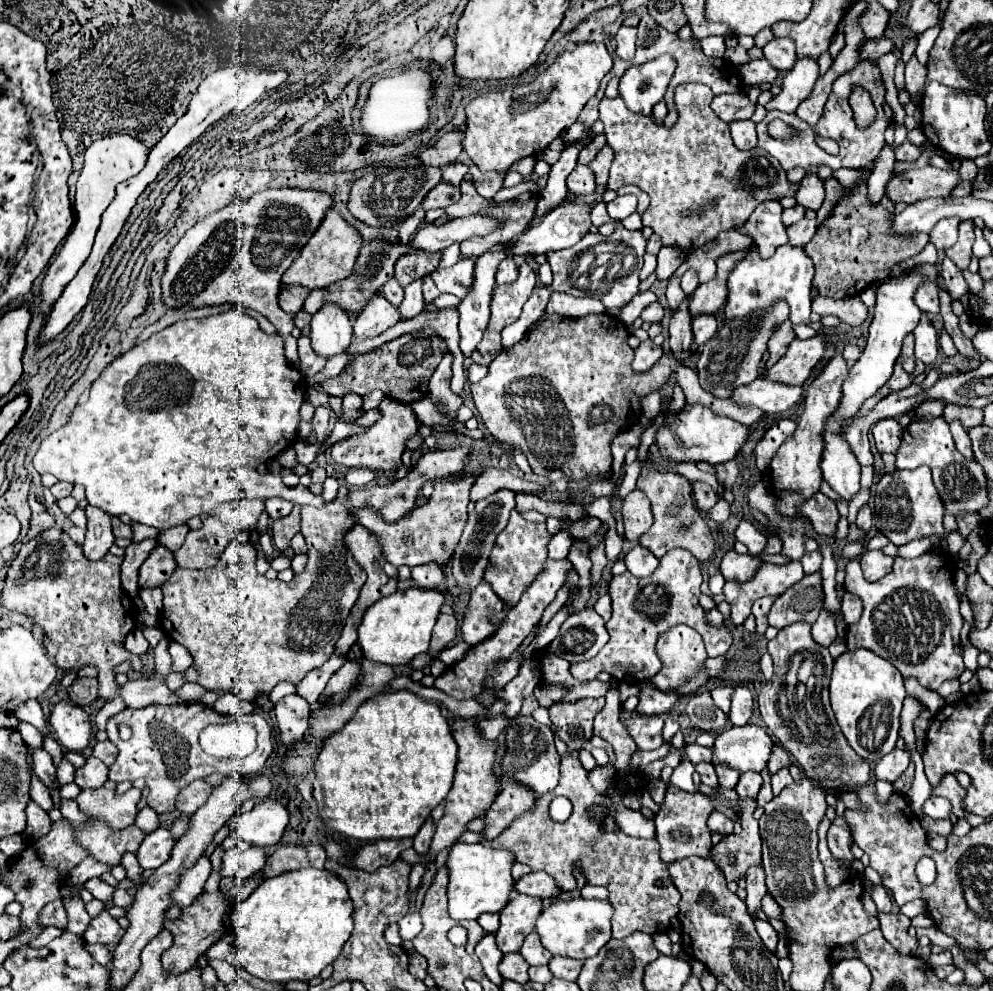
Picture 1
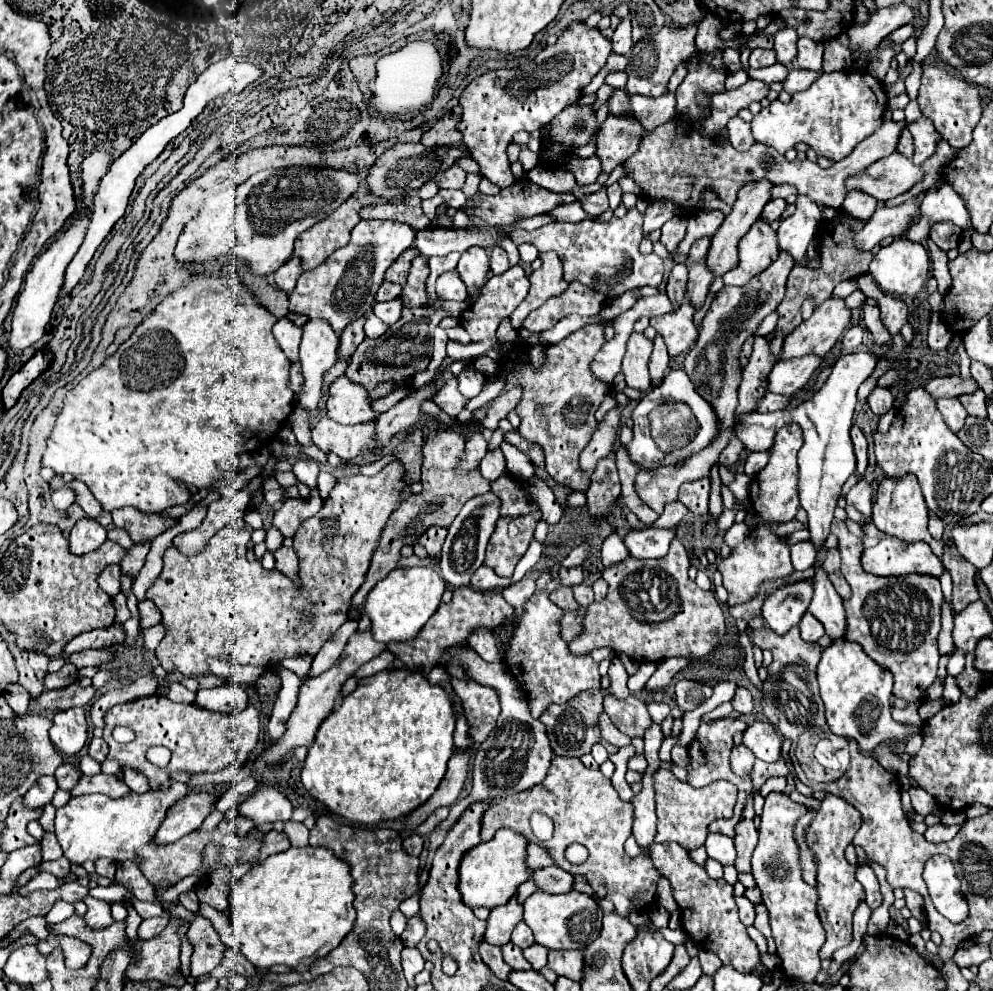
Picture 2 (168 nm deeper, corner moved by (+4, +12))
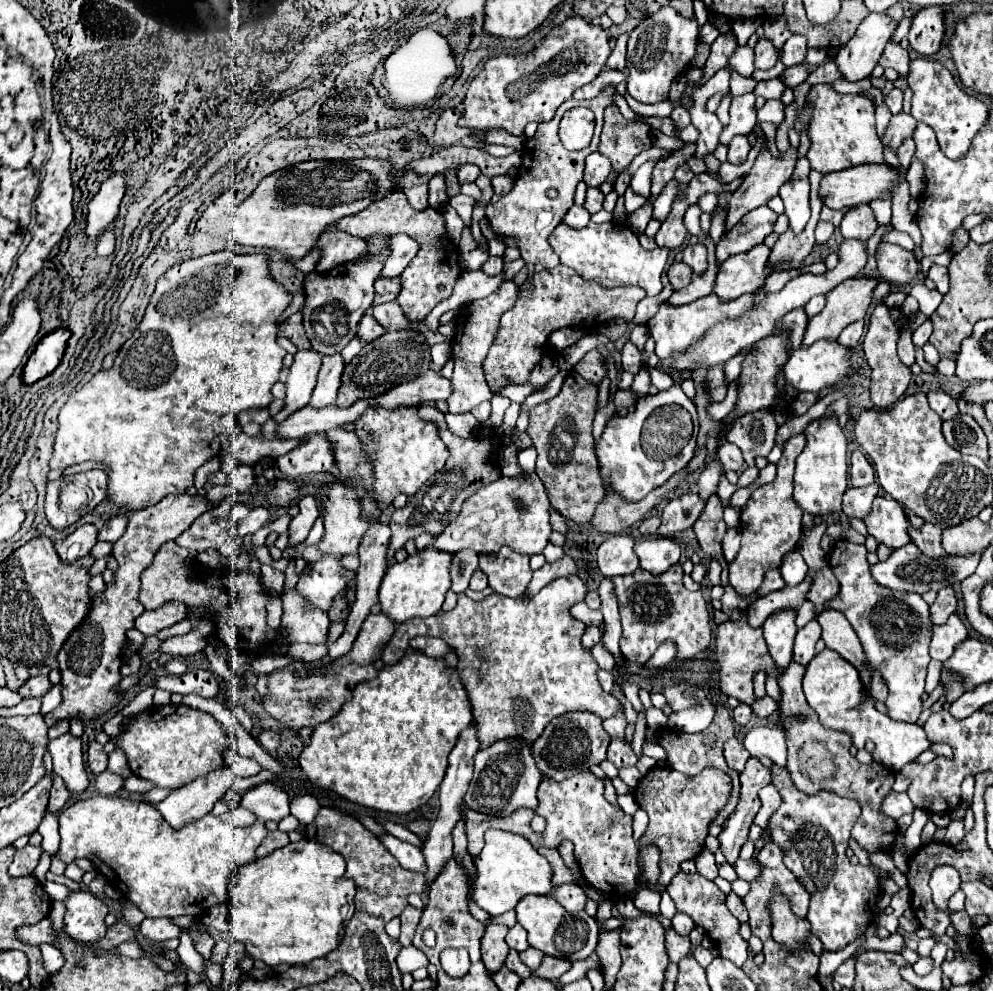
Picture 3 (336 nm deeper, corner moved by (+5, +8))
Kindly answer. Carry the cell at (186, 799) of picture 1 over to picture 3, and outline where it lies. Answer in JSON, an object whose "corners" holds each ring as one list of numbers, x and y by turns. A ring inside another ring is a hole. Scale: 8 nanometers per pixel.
{"corners":[[95,796,89,800,77,800,59,814,59,836,61,846,57,858,61,862,69,864,75,858,91,860,109,884,119,888,121,894,145,914,145,918,177,918,187,914,201,918,209,912,209,908,227,902,229,882,241,864,255,860,255,850,267,836,267,828,259,820,247,828,239,828,225,812,216,817,209,813,176,830,167,822,161,822,161,812,157,812,153,804,119,796]]}

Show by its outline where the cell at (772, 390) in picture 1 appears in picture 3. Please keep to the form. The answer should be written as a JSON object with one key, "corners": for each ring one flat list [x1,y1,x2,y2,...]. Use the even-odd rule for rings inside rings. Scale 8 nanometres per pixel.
{"corners":[[817,340,815,344,807,348,793,350,785,368,785,378,791,382,797,390,803,392,821,392,823,388,831,388,837,382,841,382,845,376,853,372,851,368,851,348,841,346,837,340]]}

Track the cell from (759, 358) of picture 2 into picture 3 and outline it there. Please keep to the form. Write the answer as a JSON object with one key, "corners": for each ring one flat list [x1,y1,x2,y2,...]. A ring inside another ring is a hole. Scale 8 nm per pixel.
{"corners":[[753,412,733,424,727,440,739,446,747,466,755,466,755,458,767,456,775,446,777,428,779,426,771,412]]}

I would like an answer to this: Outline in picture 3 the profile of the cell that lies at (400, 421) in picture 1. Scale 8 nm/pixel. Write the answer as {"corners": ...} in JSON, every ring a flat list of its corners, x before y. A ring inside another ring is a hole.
{"corners":[[313,434,305,438,305,444,301,444,301,448,279,456,277,468,287,478,297,478,311,472,329,472,335,468,333,450,325,440,325,434]]}

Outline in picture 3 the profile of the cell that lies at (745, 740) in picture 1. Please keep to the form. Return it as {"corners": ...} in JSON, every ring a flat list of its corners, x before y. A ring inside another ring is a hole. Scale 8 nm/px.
{"corners":[[781,724,773,728,753,728,747,732,743,744,751,756,767,756,777,766,785,766,787,762,787,732]]}

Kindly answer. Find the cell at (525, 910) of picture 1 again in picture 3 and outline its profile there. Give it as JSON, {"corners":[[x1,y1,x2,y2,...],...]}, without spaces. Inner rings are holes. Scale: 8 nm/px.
{"corners":[[489,922,485,936,481,940,481,954,483,954,483,964,487,968,489,974,495,974,497,970,501,970,505,956,509,952,509,946,505,944,505,932,509,928,507,926,499,926]]}

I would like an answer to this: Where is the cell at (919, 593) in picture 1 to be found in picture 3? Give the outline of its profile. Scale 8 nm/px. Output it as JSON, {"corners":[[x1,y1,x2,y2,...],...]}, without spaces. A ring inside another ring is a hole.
{"corners":[[839,540,835,548,829,552,829,566,837,576,841,590,833,600,825,602,825,608,839,610,845,614,865,648,867,664,871,666,871,670,877,670,887,680,887,716,901,722,917,722,921,714,919,696,923,694,927,664,931,660,931,624,927,602,919,594,903,594,879,586,871,576,867,550,861,544]]}

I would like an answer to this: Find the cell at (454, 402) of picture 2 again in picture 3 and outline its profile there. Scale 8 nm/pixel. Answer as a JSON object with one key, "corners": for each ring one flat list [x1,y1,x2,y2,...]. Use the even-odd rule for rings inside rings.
{"corners":[[503,282,487,298,473,300,471,304,467,304,459,310,459,316,455,320,457,334,451,342,453,362,455,362,455,370,453,370,453,378,451,378,453,396,449,396,449,400,447,400,451,414,469,412,477,404,493,398,493,394,489,392,489,386,485,384,485,374,481,372,481,360,485,360,485,352,489,352,489,344,493,344,493,336,497,334,497,320,499,320,501,312,509,310,515,304,515,300,517,300,517,284]]}

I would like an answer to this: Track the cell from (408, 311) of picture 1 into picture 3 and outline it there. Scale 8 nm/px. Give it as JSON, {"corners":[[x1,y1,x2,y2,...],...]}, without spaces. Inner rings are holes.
{"corners":[[365,314,363,318,361,318,361,322,359,322,359,330,357,330,357,338,361,340,361,342,373,342,375,338,379,338,379,336,383,336,385,334,385,328,381,328,379,324,377,324,377,320,373,320,371,318,371,314]]}

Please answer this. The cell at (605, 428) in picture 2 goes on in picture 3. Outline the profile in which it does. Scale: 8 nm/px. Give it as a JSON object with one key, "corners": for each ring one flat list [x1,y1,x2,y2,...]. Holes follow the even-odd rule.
{"corners":[[641,368,639,374,635,376,635,382,633,382,633,390,639,394,639,396,645,396,649,392,649,386,651,386,651,378,649,378,649,370]]}

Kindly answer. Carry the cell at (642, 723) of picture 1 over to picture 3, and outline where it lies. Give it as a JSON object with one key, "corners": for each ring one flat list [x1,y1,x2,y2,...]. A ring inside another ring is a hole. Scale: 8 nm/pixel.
{"corners":[[579,576,557,578,533,596,523,594,519,598,505,598,499,594,491,594,481,602,473,602,465,594,459,594,459,602,451,612,441,610,437,612,437,616,405,620,397,624,393,638,381,652,381,660,385,664,395,664,409,650,409,640,413,636,435,636,445,640,451,648,455,648,459,656,459,674,473,704,473,722,477,728,479,750,489,748,499,740,509,740,513,736,527,744,533,744,541,736,543,728,557,716,579,710,593,712,605,720,613,716,617,708,621,708,619,700,603,692,597,682,599,666,591,652,581,644,585,624,569,614,569,608,581,602,585,594,587,586]]}

